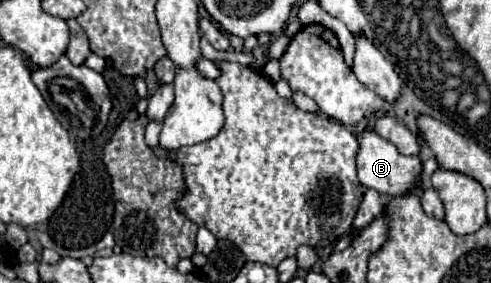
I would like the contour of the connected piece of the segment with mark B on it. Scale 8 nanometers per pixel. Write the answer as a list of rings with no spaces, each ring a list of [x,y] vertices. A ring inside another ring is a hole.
[[[362,131],[358,143],[360,143],[360,151],[356,157],[358,179],[366,189],[376,189],[380,195],[388,195],[388,197],[422,191],[422,187],[416,183],[422,173],[422,161],[418,155],[408,157],[408,155],[398,153],[398,149],[392,143],[384,141],[374,131]]]

